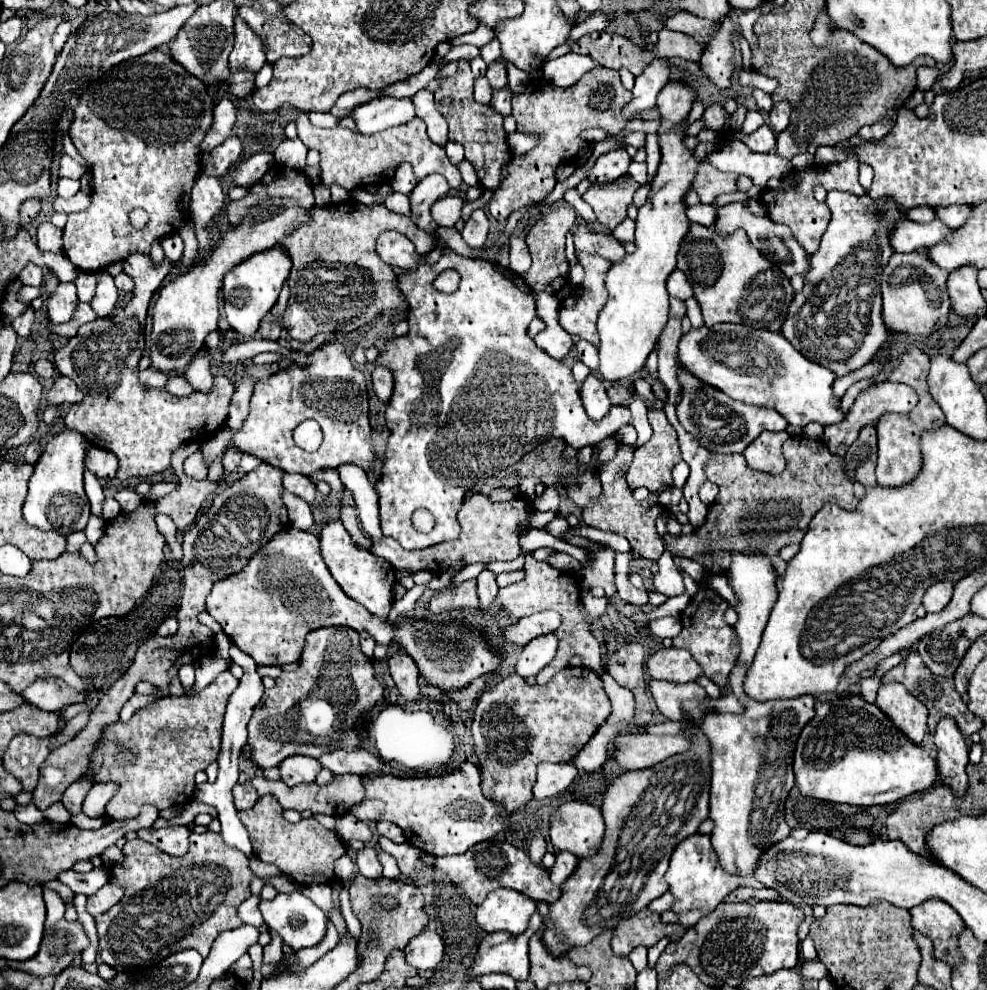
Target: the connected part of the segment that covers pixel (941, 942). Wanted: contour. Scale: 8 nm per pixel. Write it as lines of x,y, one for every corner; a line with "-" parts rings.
929,899
913,907
911,925
933,941
937,959
949,963
951,967
963,961
957,939
959,933
965,929
965,923
947,903
939,899

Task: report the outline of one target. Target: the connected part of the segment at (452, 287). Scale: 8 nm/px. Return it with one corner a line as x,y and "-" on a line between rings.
452,269
443,271
433,282
433,286
444,293
451,294
458,289
460,275

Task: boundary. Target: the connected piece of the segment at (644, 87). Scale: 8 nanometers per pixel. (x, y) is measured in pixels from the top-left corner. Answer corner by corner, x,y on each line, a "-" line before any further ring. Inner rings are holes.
655,59
651,61
641,75
635,77
635,87
633,87
633,101
629,109
625,109
625,115
633,115
641,109
655,107
655,99
659,91
667,85
669,81
669,59

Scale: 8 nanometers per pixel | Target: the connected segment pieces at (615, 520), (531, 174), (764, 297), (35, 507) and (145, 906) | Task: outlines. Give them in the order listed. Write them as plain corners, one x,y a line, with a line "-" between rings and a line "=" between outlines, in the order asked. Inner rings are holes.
621,445
619,451
617,451
617,457
615,461
611,463
605,463
599,467
599,477
601,477
601,485
603,485
603,491
599,495
597,501
589,501
585,507
583,507
583,523
585,525
593,525
595,529
601,529
601,531
611,531
611,533
617,533
621,537
625,537
631,545
631,549
643,557
643,559
659,559
661,553
665,551
663,549
663,539
661,535
657,533
655,529
655,519
657,515
663,511
663,507
659,505
659,493
651,493
649,501
643,501
643,503
637,503
633,501
633,495
631,495
631,489
625,481
625,477
619,473
619,467
621,465
627,465
631,463
631,457
633,457
633,451
629,445
=
595,67
587,71
573,87
561,89
549,81
531,81
527,91
513,95
513,117
517,119
517,131
521,133
539,133
539,145
515,157
507,165
507,175
501,179
499,189
489,201
489,213
497,221
505,221
513,211
541,203
551,191
555,179
555,169
563,161
577,161
579,149
585,141
579,137
585,129
605,129
609,135
619,133
629,121
623,117
623,109
631,101
631,91
627,91
619,81
619,71
=
691,223
685,243
681,243
677,269
687,273
707,327
717,323
741,323
767,331
781,329
787,317
787,307
793,299
791,283
777,265
771,265
761,253
757,253
757,249
753,249
745,233
739,231
721,237
713,227
=
63,429
47,443
43,455
35,463
35,471
29,479
29,491
23,505
25,521
41,531
57,531
69,535
83,531
89,519
89,501
83,491
83,457
87,441
83,433
75,429
=
191,833
191,839
193,845
189,847
187,855
169,857
167,853
161,853
155,845
149,845
147,841
141,841
137,837
133,841
127,841
123,849
125,861
119,861
111,867
109,881
123,887
125,895
107,913
97,915
95,923
101,959
103,963
109,963
115,971
139,973
149,965
157,965
157,961
163,961
165,957
183,949
197,949
203,957
207,957
215,937
221,931
237,929
243,925
243,921
237,915
237,907
247,897
251,897
249,881
255,875
249,869
249,859
241,851
225,845
219,833

